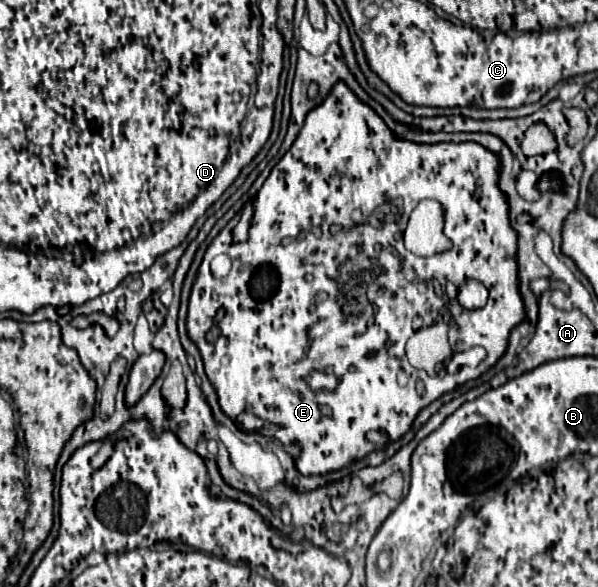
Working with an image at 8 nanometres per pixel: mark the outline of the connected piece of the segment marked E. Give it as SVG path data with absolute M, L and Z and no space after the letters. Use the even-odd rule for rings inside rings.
M337 83L329 97L307 115L295 143L273 167L267 181L255 195L253 203L257 203L257 223L251 219L249 239L243 243L233 243L233 229L240 219L240 215L236 215L207 247L195 285L191 289L187 331L201 351L205 373L209 375L209 381L219 395L221 409L231 419L251 411L255 417L265 421L265 427L259 433L271 435L281 443L301 441L303 451L295 459L295 467L303 475L323 475L343 469L351 461L365 457L375 449L375 445L380 448L388 444L389 439L397 441L409 431L413 419L423 407L439 399L443 393L455 389L457 385L478 378L485 369L495 365L495 361L505 353L511 329L525 319L525 307L517 291L517 233L509 223L509 207L505 195L497 187L497 175L499 157L479 143L417 145L411 141L395 139L383 119L369 105L361 103L353 91L345 87L345 83ZM347 183L353 183L353 187L357 187L357 195L369 203L369 215L375 213L385 201L399 199L401 211L397 219L385 221L380 217L383 227L379 229L367 221L349 223L351 219L341 219L341 229L335 235L325 231L337 225L337 211L341 211L341 207L333 207L333 187L347 187ZM423 199L435 199L445 205L445 233L449 237L453 233L453 249L427 259L414 255L403 245L403 231L411 207ZM273 223L277 223L277 231L293 231L293 227L297 227L299 233L273 235ZM305 227L309 227L309 231L321 231L321 235L301 233ZM219 253L227 253L233 261L233 267L227 277L219 279L217 295L217 279L211 275L209 265ZM353 266L355 271L359 267L357 277L351 275ZM407 269L415 271L413 281L407 281ZM277 275L285 279L285 291L281 291ZM435 279L441 285L447 281L461 285L465 279L479 279L487 289L495 289L493 303L487 301L485 309L469 313L459 307L451 307L455 325L455 329L451 329L451 343L459 345L459 349L467 349L467 345L473 343L487 351L487 357L477 367L463 365L455 373L449 373L446 364L447 373L427 375L425 371L413 369L405 357L405 343L413 331L411 319L421 315L425 323L437 323L441 317L441 307L433 307L437 301L433 287ZM319 291L328 293L328 298L317 302L315 297ZM219 313L221 319L215 321ZM305 315L317 315L317 319L313 319L313 323L305 323ZM215 327L219 327L219 335L213 341L213 337L207 337L207 333L211 333Z

